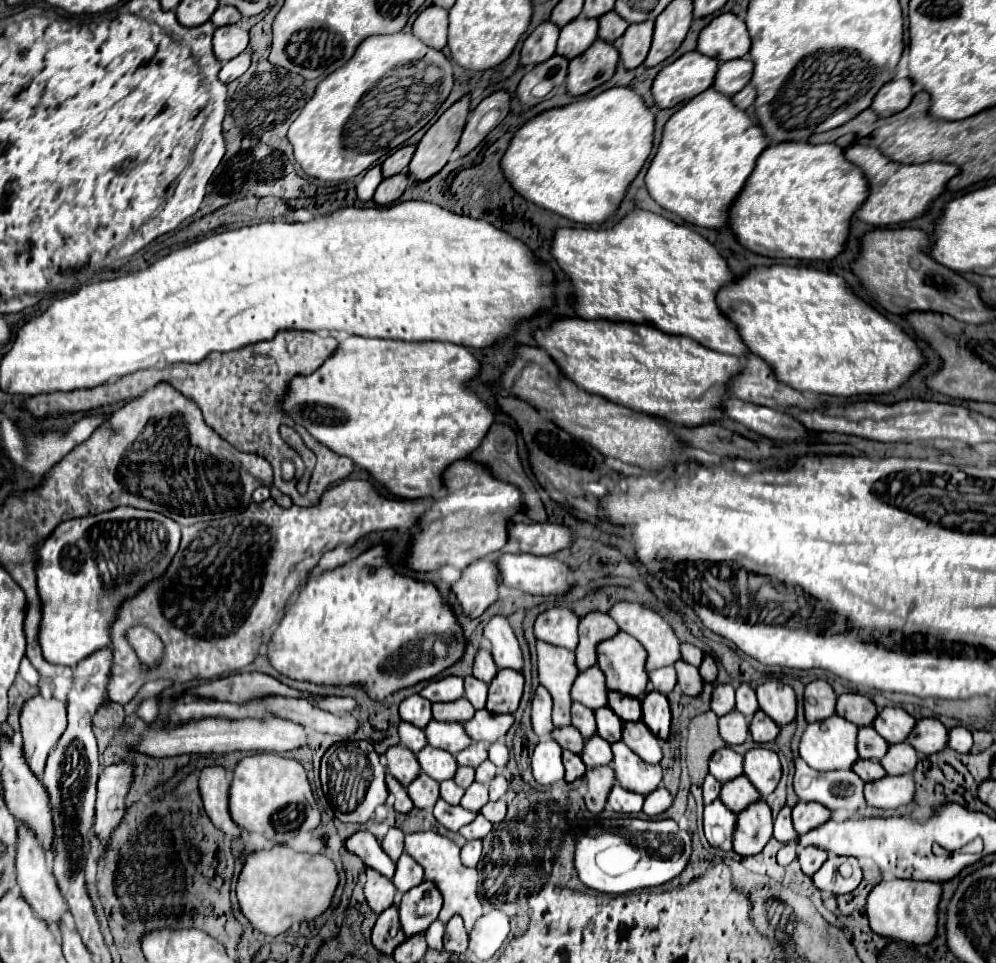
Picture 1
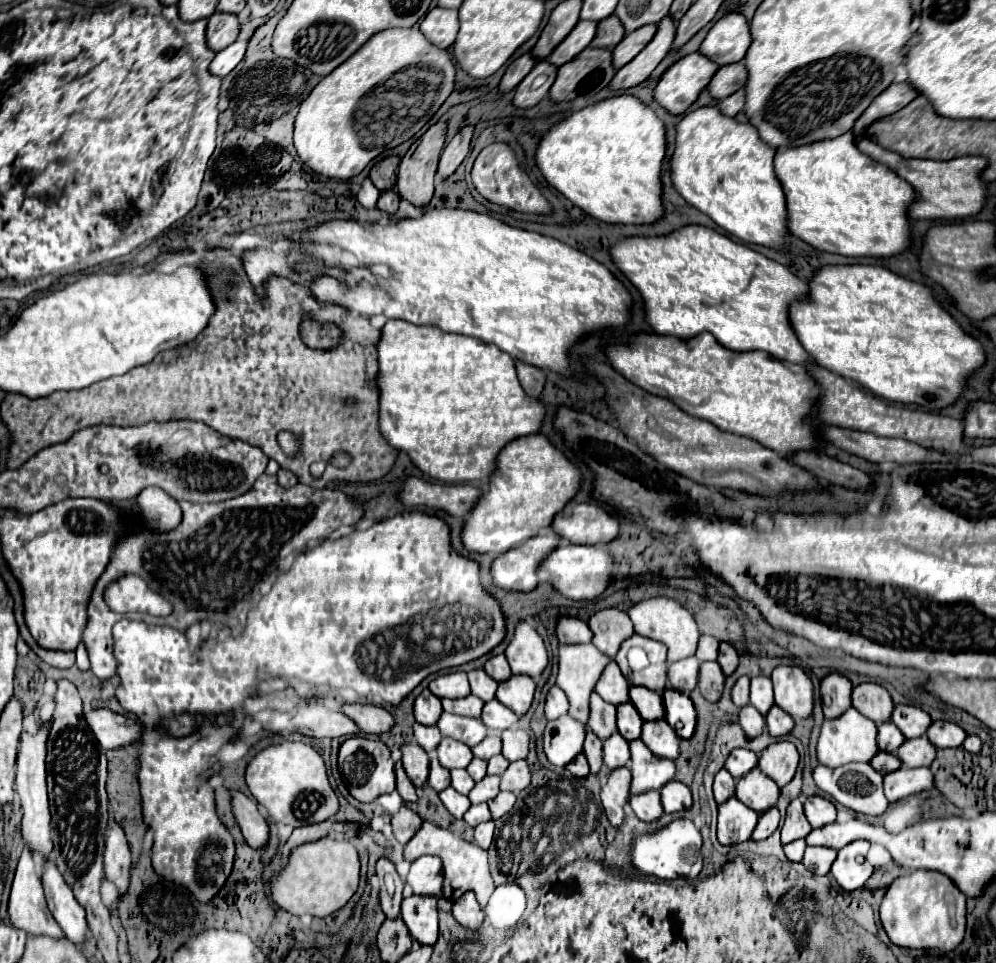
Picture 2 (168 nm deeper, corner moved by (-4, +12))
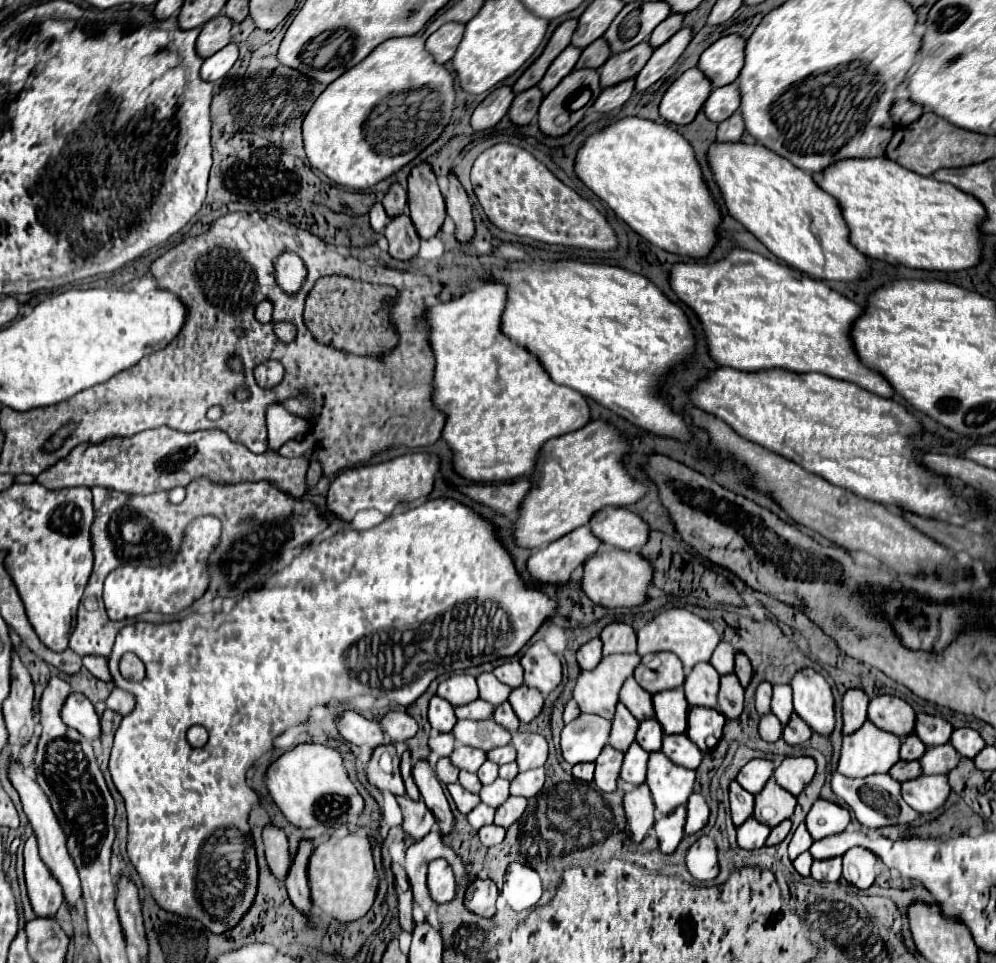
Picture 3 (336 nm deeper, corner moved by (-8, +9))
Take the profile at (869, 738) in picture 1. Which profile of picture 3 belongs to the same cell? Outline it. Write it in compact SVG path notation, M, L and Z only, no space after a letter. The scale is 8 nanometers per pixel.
M909 735L909 737L905 737L905 741L903 741L903 747L901 747L901 759L905 759L905 761L915 761L915 759L919 759L923 753L925 753L925 745L923 745L923 741L919 741L919 737L915 737L915 735Z

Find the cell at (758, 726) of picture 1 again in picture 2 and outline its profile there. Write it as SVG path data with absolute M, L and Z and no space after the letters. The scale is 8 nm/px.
M771 706L771 710L765 716L765 724L767 724L767 732L777 738L777 736L791 732L793 718L789 714L785 714L779 706Z

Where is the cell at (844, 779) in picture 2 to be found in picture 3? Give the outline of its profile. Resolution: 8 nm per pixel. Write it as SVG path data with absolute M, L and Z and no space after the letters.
M835 773L831 779L833 793L855 813L857 821L863 827L889 827L889 825L907 825L921 817L915 809L911 809L901 797L901 783L891 779L889 775L869 775L865 779L851 779L841 773Z

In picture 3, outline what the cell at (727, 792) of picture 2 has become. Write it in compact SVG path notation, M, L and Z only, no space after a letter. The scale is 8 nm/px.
M737 781L731 783L731 817L735 825L741 825L743 821L747 821L747 817L753 815L753 807L755 807L755 797L751 793L747 793Z

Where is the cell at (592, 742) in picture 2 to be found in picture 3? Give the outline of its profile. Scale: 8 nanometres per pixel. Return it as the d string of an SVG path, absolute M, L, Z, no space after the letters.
M611 745L603 749L603 753L597 757L597 769L595 769L595 785L603 793L613 793L617 789L619 781L619 769L623 765L623 753L615 751Z

